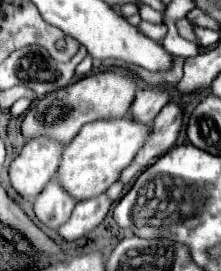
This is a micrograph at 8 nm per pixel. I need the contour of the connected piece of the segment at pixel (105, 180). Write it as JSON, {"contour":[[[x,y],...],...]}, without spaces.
{"contour":[[[130,115],[116,119],[100,119],[84,125],[64,149],[62,163],[58,169],[60,185],[78,201],[108,191],[108,187],[118,181],[120,171],[124,171],[124,167],[132,163],[140,147],[144,147],[144,143],[148,141],[150,125],[152,123],[136,123]]]}

